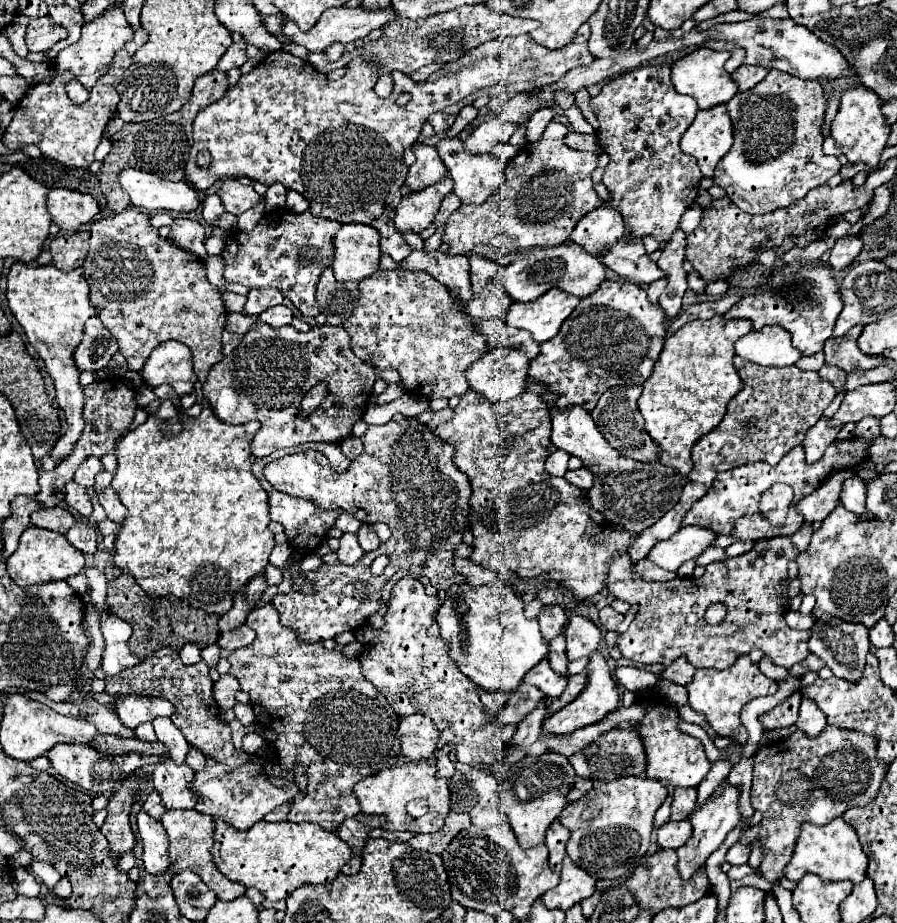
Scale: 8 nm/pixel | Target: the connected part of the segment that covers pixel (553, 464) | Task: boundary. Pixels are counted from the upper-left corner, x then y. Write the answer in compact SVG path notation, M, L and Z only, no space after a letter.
M554 450L548 458L546 458L546 472L552 476L564 476L568 470L568 458L570 454L564 450Z

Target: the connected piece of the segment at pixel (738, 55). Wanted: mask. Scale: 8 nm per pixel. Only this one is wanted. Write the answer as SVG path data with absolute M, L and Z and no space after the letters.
M708 40L704 46L712 48L712 50L726 50L726 52L730 52L730 58L726 60L726 66L724 66L728 74L732 74L734 70L738 70L744 64L744 50L740 46L734 46L730 42L718 42L718 40Z

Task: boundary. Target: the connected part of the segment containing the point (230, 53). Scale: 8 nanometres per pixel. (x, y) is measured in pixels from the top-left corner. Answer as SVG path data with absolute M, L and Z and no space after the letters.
M232 34L232 40L234 40L232 46L226 50L226 54L216 64L216 70L218 72L228 72L232 68L240 68L248 60L248 56L246 56L246 44L244 44L242 36Z

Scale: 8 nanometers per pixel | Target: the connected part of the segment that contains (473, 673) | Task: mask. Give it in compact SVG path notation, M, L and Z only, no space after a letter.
M502 582L494 586L456 584L446 592L436 622L458 670L486 692L516 690L524 674L548 654L536 618L524 616L524 602Z

